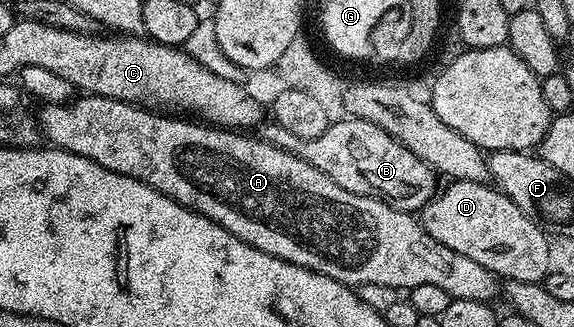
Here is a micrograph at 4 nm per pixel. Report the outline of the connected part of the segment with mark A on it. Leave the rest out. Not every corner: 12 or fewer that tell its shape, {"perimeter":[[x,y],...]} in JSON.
{"perimeter":[[83,94],[53,146],[347,285],[499,276],[234,129]]}

